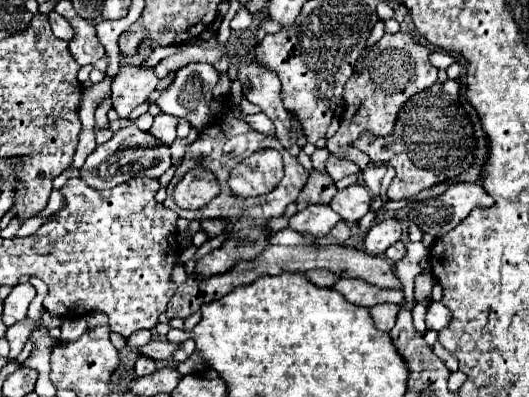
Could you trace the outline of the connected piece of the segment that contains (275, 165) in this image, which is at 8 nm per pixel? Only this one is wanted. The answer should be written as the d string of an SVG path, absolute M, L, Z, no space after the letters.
M262 148L252 156L244 158L230 170L230 192L232 196L262 196L272 192L282 178L282 156L276 150Z

